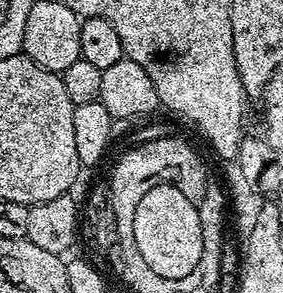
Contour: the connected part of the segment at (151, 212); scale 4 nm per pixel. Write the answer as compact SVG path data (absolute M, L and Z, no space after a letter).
M156 189L156 193L148 193L144 205L140 205L140 213L136 213L136 241L140 241L140 249L144 249L144 257L148 257L148 265L152 265L156 273L164 273L164 277L188 273L188 269L196 265L196 257L200 257L200 225L196 225L192 205L188 205L176 189Z

